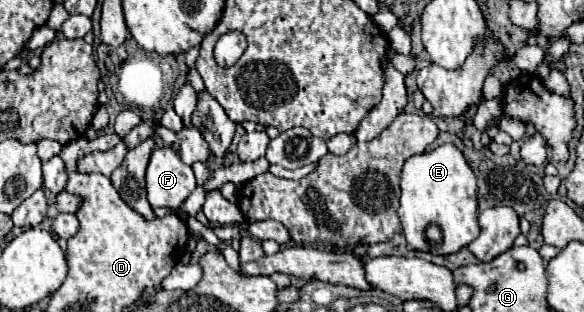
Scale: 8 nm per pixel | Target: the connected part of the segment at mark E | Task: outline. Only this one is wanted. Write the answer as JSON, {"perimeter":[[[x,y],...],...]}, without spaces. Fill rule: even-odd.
{"perimeter":[[[452,143],[440,145],[434,151],[410,157],[402,169],[402,195],[398,217],[402,233],[408,241],[410,251],[430,251],[436,255],[452,255],[462,247],[468,247],[478,235],[478,199],[476,199],[476,177],[468,167],[462,151]],[[436,225],[442,231],[442,243],[430,243],[426,239],[426,227]]]}

